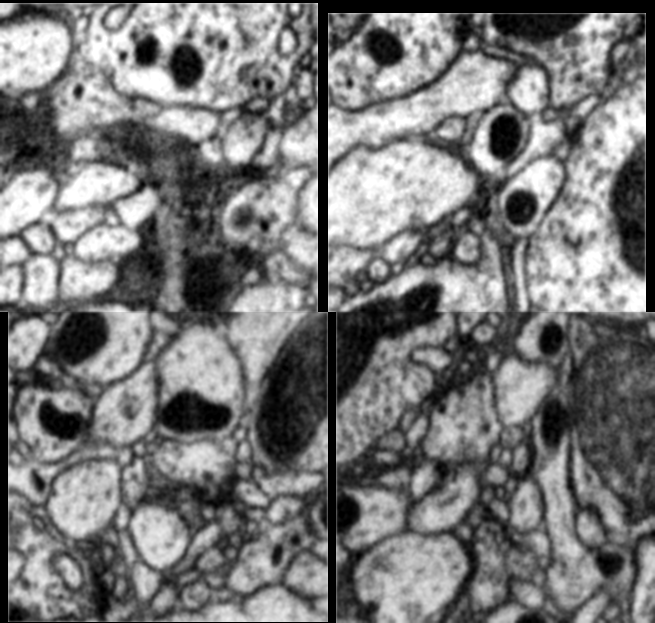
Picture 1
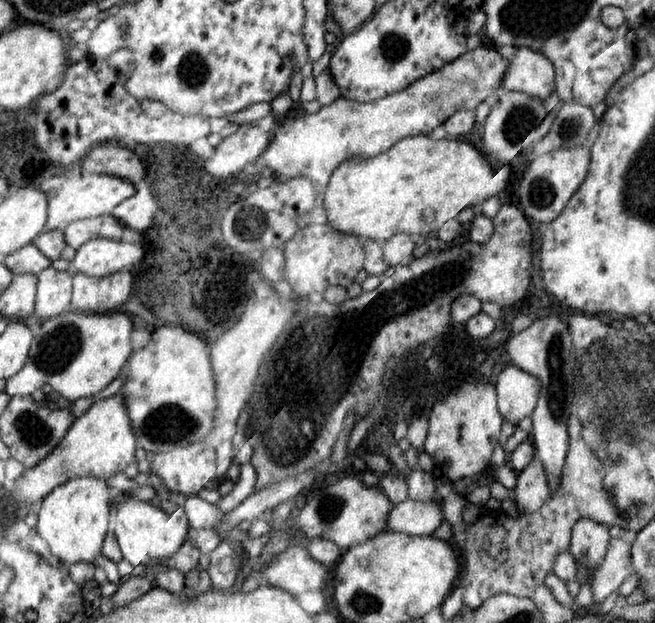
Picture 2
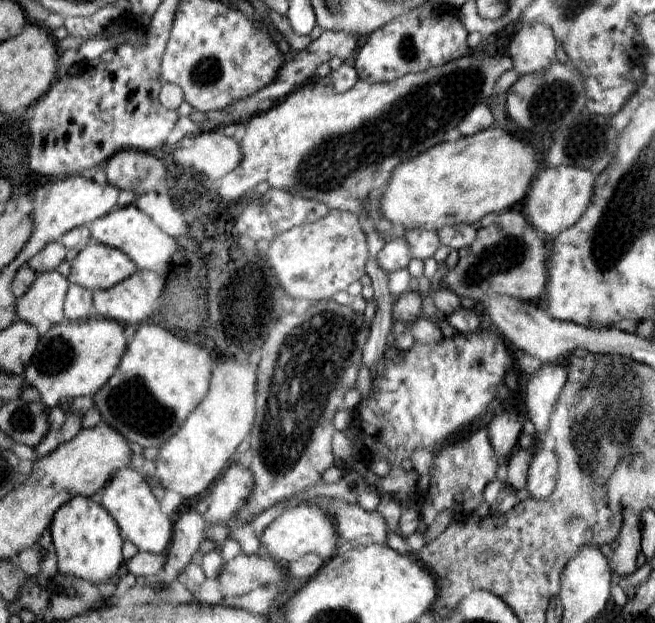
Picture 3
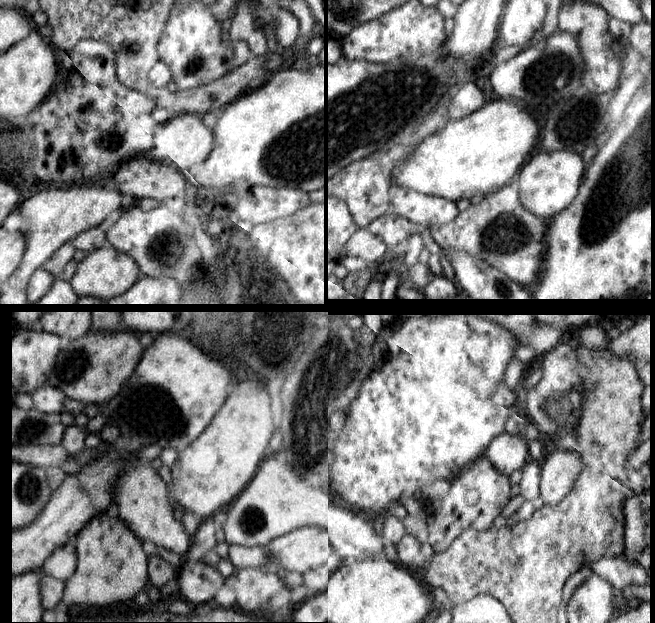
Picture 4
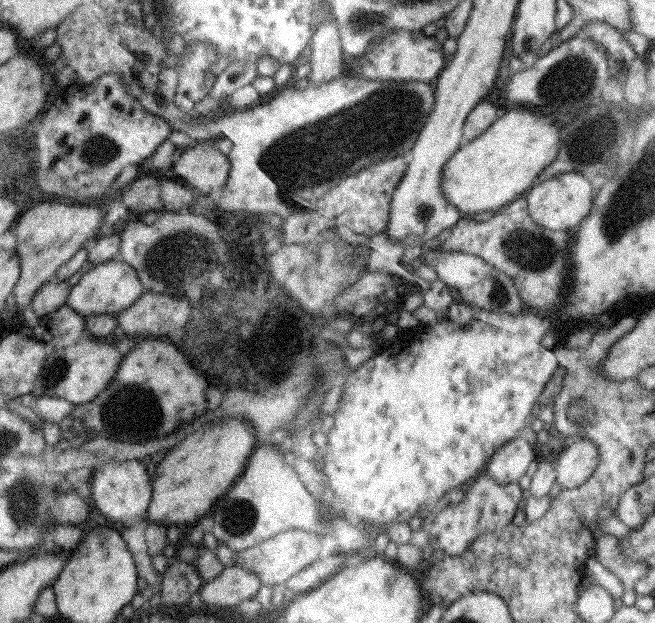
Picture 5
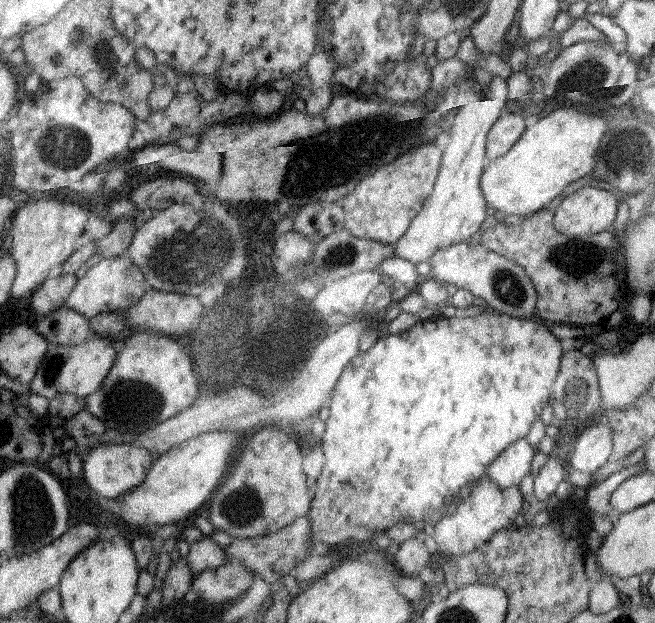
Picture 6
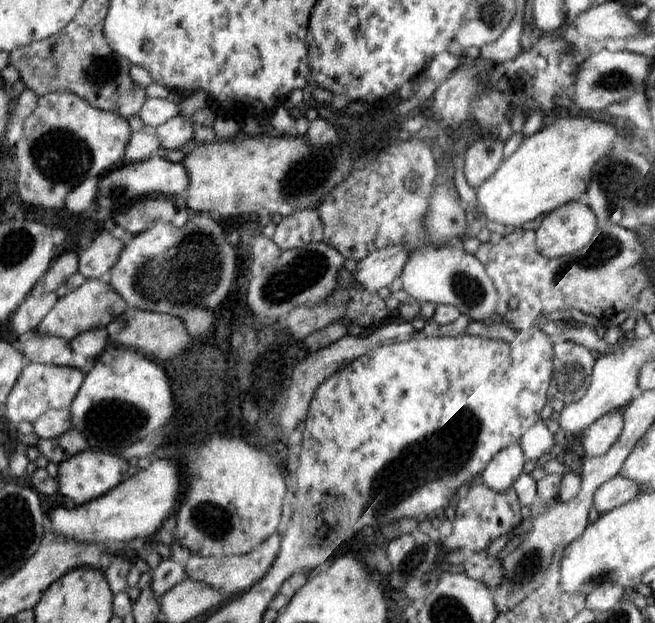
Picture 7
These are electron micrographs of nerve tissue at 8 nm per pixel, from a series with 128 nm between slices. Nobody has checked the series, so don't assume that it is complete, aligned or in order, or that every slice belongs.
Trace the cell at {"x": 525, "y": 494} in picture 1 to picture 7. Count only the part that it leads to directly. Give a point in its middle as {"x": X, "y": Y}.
{"x": 608, "y": 430}

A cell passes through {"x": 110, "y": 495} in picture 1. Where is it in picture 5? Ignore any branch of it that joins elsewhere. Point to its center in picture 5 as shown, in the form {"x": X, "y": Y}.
{"x": 101, "y": 578}

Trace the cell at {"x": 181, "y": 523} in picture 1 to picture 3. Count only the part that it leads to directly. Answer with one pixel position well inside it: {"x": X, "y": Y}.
{"x": 127, "y": 497}

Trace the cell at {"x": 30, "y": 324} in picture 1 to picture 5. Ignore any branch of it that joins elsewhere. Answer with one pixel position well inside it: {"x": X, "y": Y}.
{"x": 19, "y": 361}

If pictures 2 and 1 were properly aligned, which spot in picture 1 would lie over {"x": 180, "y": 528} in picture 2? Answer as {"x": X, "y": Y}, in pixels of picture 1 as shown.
{"x": 182, "y": 533}

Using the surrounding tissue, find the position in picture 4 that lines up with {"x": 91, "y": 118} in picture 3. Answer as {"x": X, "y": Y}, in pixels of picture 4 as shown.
{"x": 97, "y": 118}

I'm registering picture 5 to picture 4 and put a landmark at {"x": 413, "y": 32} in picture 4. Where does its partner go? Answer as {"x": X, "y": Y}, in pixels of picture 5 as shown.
{"x": 418, "y": 46}

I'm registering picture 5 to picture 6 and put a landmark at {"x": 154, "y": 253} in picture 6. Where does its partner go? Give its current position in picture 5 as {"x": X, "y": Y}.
{"x": 151, "y": 263}

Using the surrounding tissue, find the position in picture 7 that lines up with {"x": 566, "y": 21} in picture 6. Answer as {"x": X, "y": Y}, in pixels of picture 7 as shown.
{"x": 570, "y": 30}

